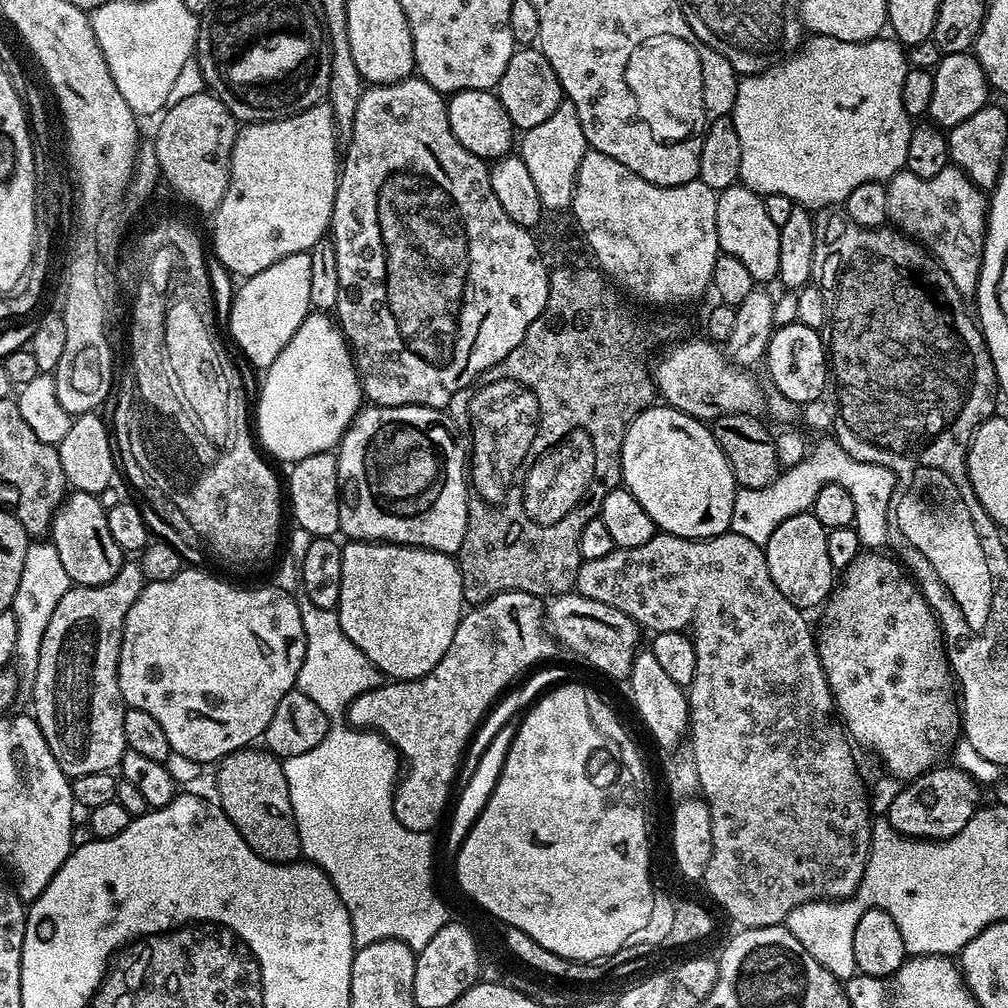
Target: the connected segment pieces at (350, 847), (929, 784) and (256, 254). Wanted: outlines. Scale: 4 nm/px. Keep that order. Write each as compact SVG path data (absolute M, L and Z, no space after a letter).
M329 727L326 738L322 738L322 742L318 742L318 746L314 746L314 750L306 750L306 754L289 756L283 761L286 786L290 790L290 806L294 806L294 818L298 826L300 851L303 859L317 864L330 878L334 890L338 890L338 898L342 898L342 902L346 906L346 914L350 914L352 936L357 945L379 940L400 940L406 946L410 946L413 952L421 952L426 946L426 942L430 942L430 938L434 938L434 934L438 934L438 930L442 930L442 926L449 923L450 920L447 906L436 897L436 892L432 889L432 844L425 833L406 830L406 826L402 826L402 822L398 822L398 818L394 814L394 798L398 777L402 772L402 760L392 743L379 732L367 728L343 727Z
M935 767L923 775L909 779L890 802L886 819L894 830L903 836L911 836L921 840L948 840L970 822L977 808L981 807L981 785L972 779L971 774L961 768Z
M321 102L315 104L314 106L310 106L306 110L302 110L298 114L294 114L293 116L287 116L286 118L282 118L281 120L261 120L259 122L248 122L243 125L237 131L236 141L234 142L234 146L232 147L232 162L228 165L228 189L226 190L226 194L222 198L222 202L217 206L214 219L216 221L212 224L212 248L214 251L215 259L221 260L225 266L227 266L228 271L232 273L233 277L236 278L247 278L249 276L253 276L254 274L258 274L262 270L266 270L266 266L274 266L274 262L278 262L282 258L286 258L290 254L298 254L299 252L307 252L314 247L316 243L319 242L320 239L326 236L326 233L329 231L331 222L332 222L332 211L334 210L334 198L336 197L336 184L340 180L340 170L342 167L341 161L338 159L338 152L336 156L336 140L338 141L338 133L336 130L335 124L335 116L332 113L332 108L328 102Z

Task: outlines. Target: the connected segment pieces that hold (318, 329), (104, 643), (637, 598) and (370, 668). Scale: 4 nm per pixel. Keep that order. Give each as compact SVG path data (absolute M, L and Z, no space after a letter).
M312 310L263 373L254 428L269 457L295 462L310 458L310 454L333 451L365 400L351 347L339 323L323 311Z
M125 562L110 582L98 586L73 586L66 594L62 594L62 602L58 602L54 618L50 618L46 625L46 634L42 634L34 689L34 719L50 746L50 754L54 754L58 766L62 766L69 778L80 774L112 772L128 747L126 730L122 727L126 705L118 686L118 658L124 619L126 614L130 614L130 606L134 606L138 594L142 594L145 583L139 563Z
M731 530L722 533L720 536L711 536L708 540L687 540L681 536L670 536L667 534L657 534L654 538L650 538L650 542L642 542L642 546L634 546L633 548L616 548L610 554L606 554L606 558L594 558L593 560L585 560L580 565L578 570L578 578L576 579L575 591L586 598L594 598L594 602L606 602L606 606L614 606L614 610L622 610L622 614L630 617L635 624L640 625L641 629L647 630L649 633L657 632L679 632L687 629L687 624L693 624L696 627L694 631L694 640L698 645L698 667L696 669L696 677L690 686L690 691L687 693L688 710L690 713L690 744L692 740L692 754L690 757L696 769L696 781L699 791L702 793L703 799L710 810L710 826L712 827L712 846L713 853L710 854L710 860L705 866L702 885L706 891L712 895L712 900L716 904L720 904L720 908L733 920L734 923L740 924L741 929L746 928L761 928L762 926L774 926L775 924L784 924L788 919L788 913L793 912L798 906L810 903L811 900L846 900L850 896L855 896L858 886L864 877L864 871L868 865L868 851L872 849L872 826L874 823L873 813L870 811L870 800L866 795L866 788L860 785L860 776L856 773L856 760L852 757L853 745L850 743L849 733L846 731L843 723L834 715L834 701L832 691L828 685L828 679L824 673L824 667L820 661L820 649L818 647L817 637L814 635L814 628L808 625L808 620L803 611L795 608L791 602L782 594L782 590L778 590L778 586L774 586L774 578L770 578L770 570L766 566L766 558L764 557L764 549L761 545L750 542L750 538L742 538L742 534Z
M307 598L301 599L299 605L302 630L306 630L306 658L302 658L296 688L306 694L306 698L318 702L324 712L343 713L354 698L381 683L382 673L369 662L366 654L362 654L362 650L358 650L358 646L354 646L354 642L350 642L350 638L346 638L333 609L314 606Z

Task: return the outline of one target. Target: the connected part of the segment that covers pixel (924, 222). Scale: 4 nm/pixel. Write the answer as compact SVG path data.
M947 166L940 174L923 180L907 170L900 171L887 181L888 190L888 218L899 231L913 240L924 245L932 257L950 274L950 282L958 290L958 294L965 298L975 297L978 286L978 274L982 266L982 246L988 223L988 206L985 193L978 186L964 176L962 169Z

